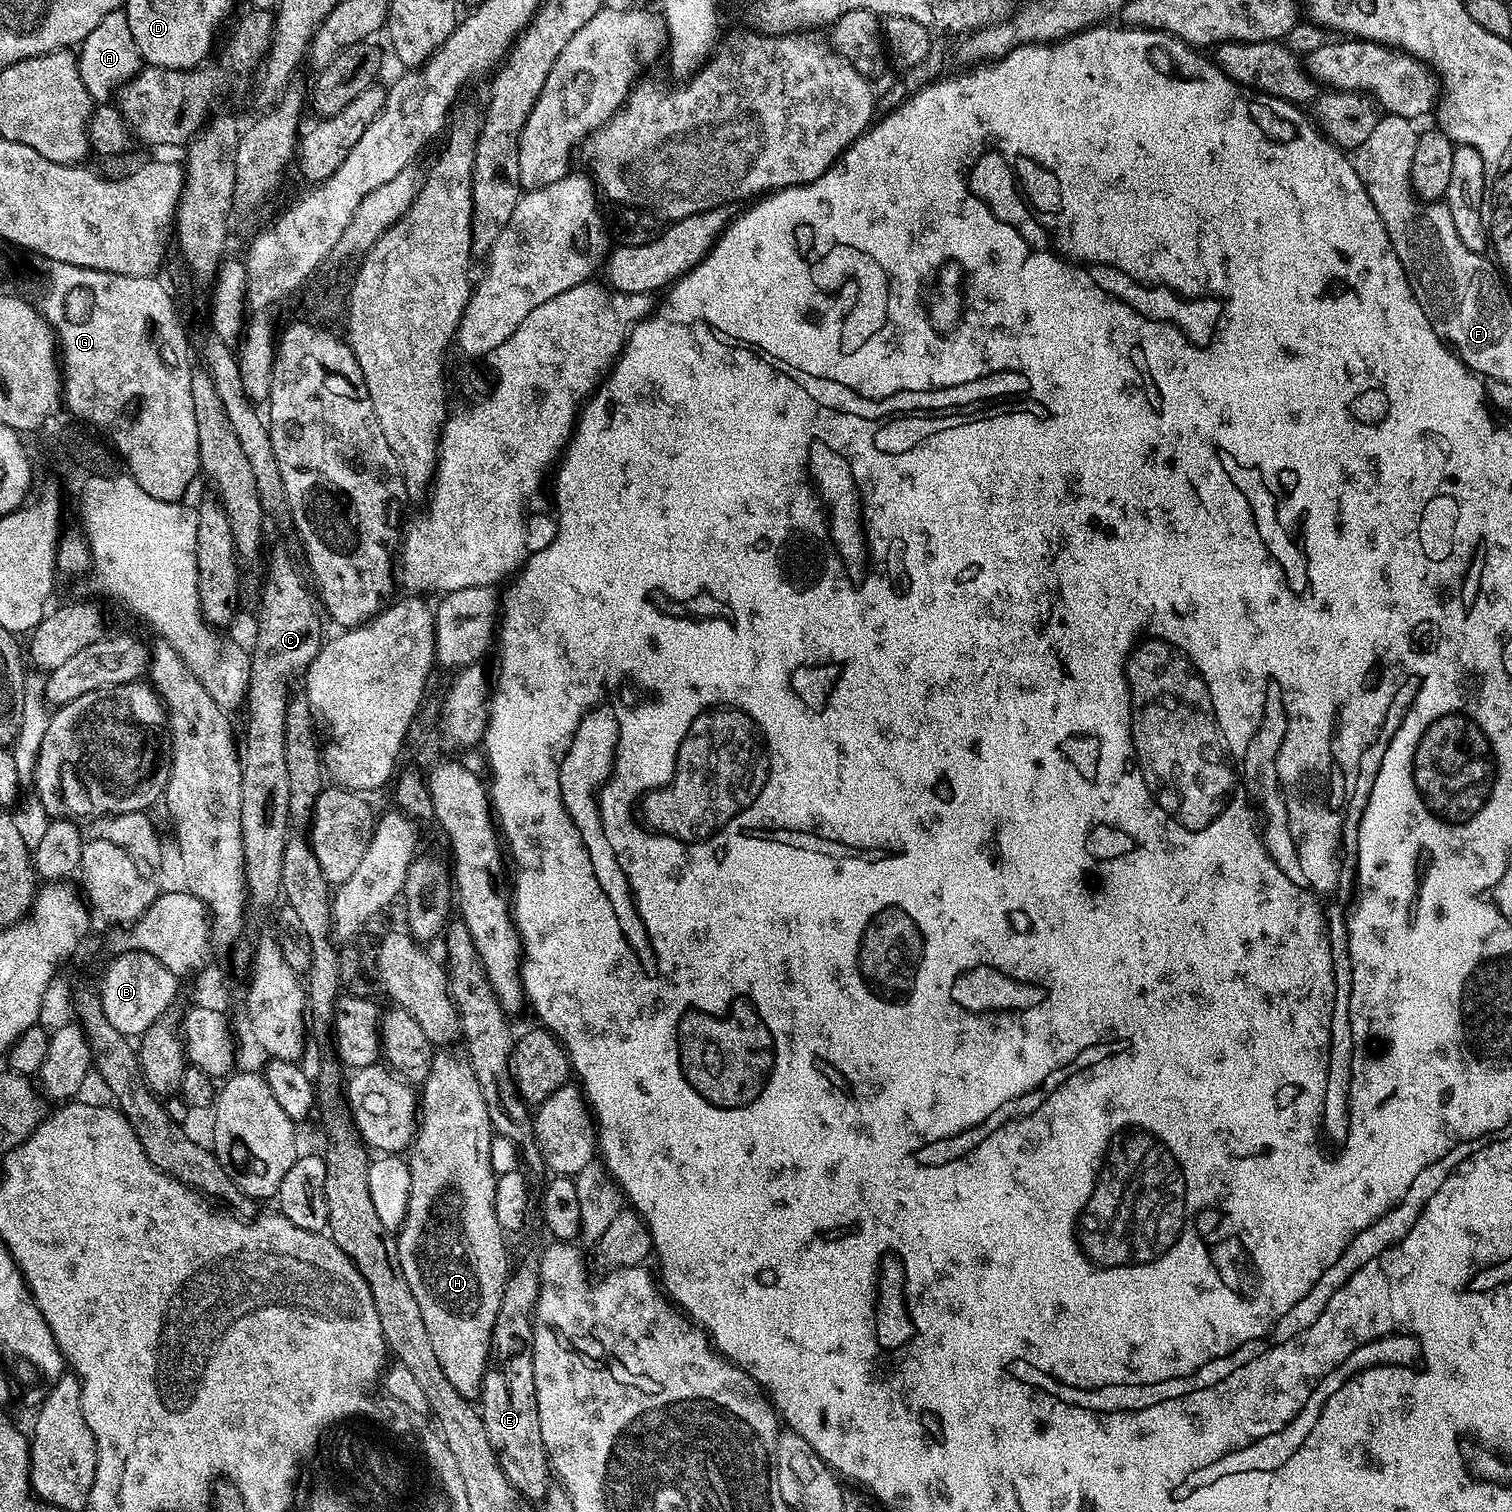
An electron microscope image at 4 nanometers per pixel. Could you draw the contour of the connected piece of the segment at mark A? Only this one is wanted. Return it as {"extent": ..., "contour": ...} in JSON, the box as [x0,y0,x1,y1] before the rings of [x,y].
{"extent":[76,12,142,102],"contour":[[[125,12],[106,14],[90,34],[78,45],[76,66],[80,71],[82,86],[88,91],[89,97],[96,102],[108,102],[113,99],[116,90],[131,79],[142,67],[142,57],[136,48],[134,36],[130,34],[128,15]]]}

